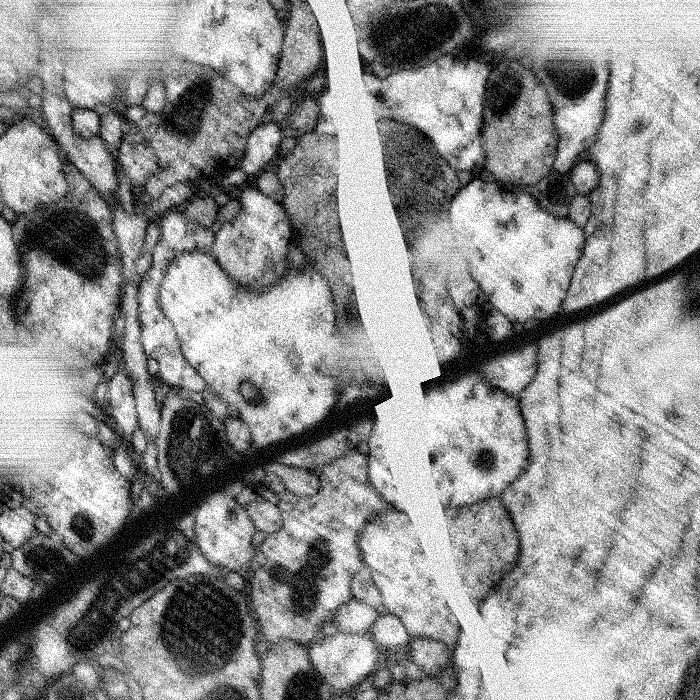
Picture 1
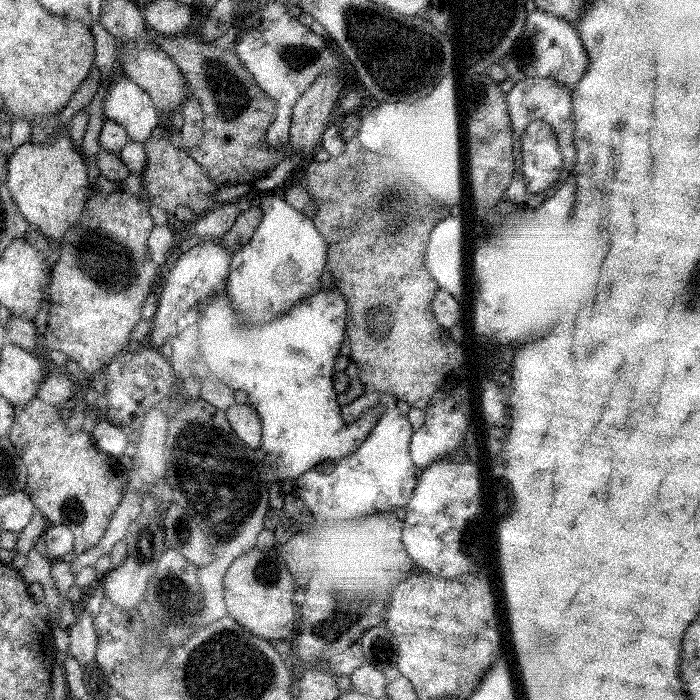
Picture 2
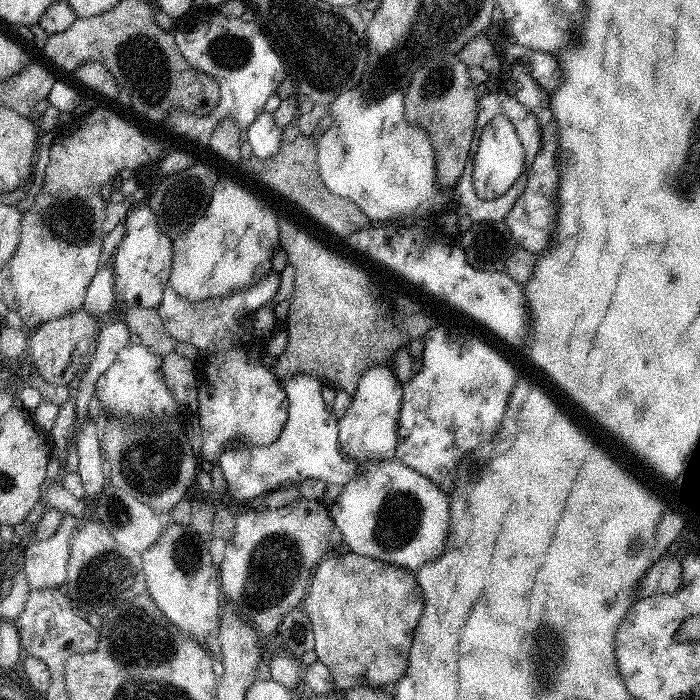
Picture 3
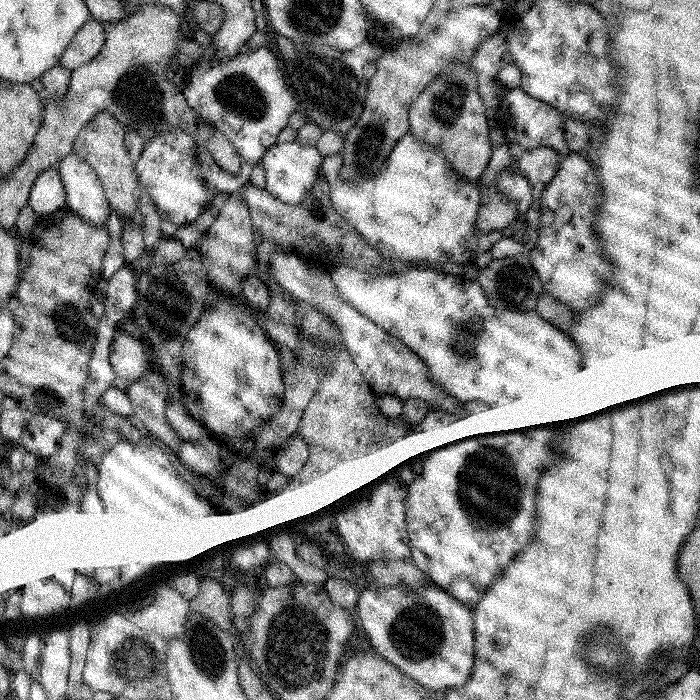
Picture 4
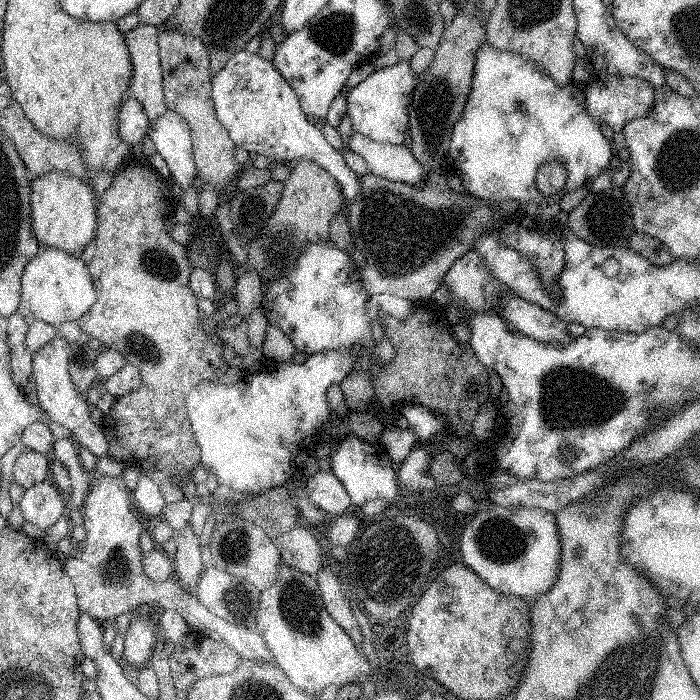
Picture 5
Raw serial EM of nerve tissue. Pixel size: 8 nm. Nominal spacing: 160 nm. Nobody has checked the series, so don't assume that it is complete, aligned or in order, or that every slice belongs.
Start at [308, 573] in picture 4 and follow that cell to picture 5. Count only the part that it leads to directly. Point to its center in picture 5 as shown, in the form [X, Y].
[366, 472]

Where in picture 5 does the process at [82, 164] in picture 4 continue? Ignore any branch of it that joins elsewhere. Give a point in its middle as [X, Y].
[172, 136]

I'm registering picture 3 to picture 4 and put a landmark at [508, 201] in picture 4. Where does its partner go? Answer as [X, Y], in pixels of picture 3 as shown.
[503, 165]

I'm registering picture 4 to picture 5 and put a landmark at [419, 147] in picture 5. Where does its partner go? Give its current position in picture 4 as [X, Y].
[344, 218]

